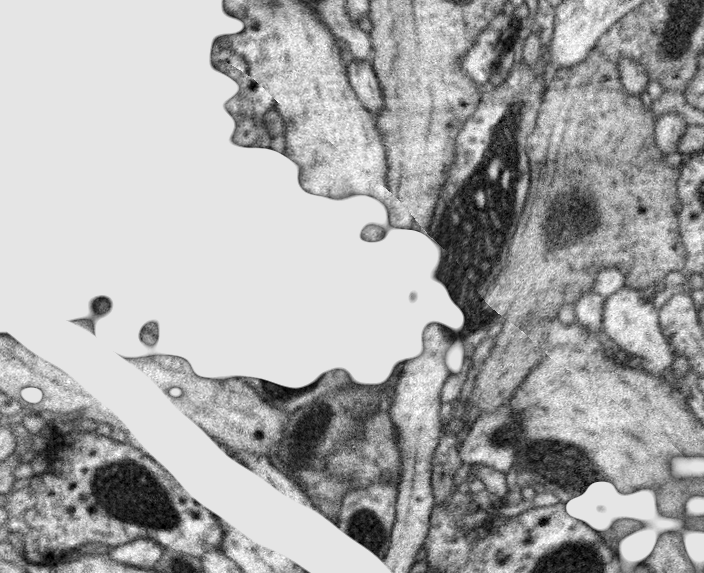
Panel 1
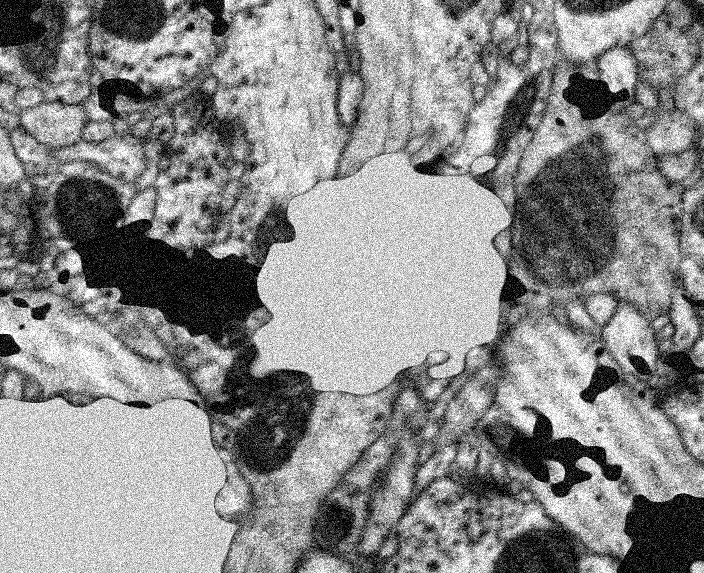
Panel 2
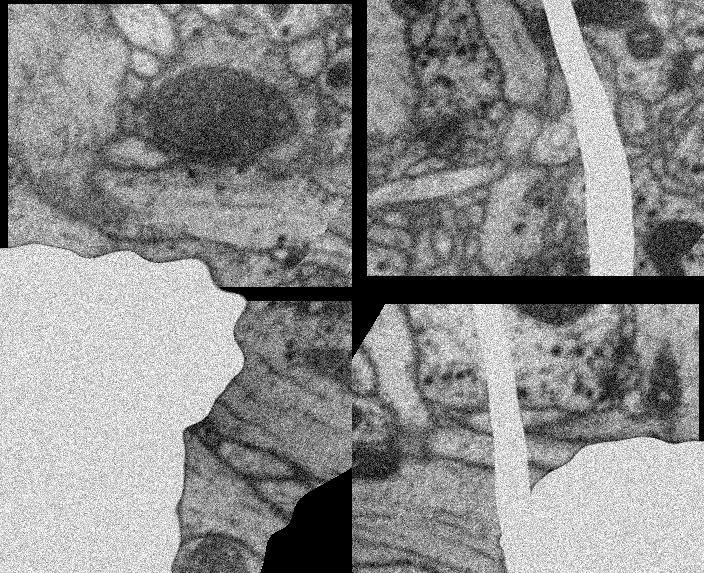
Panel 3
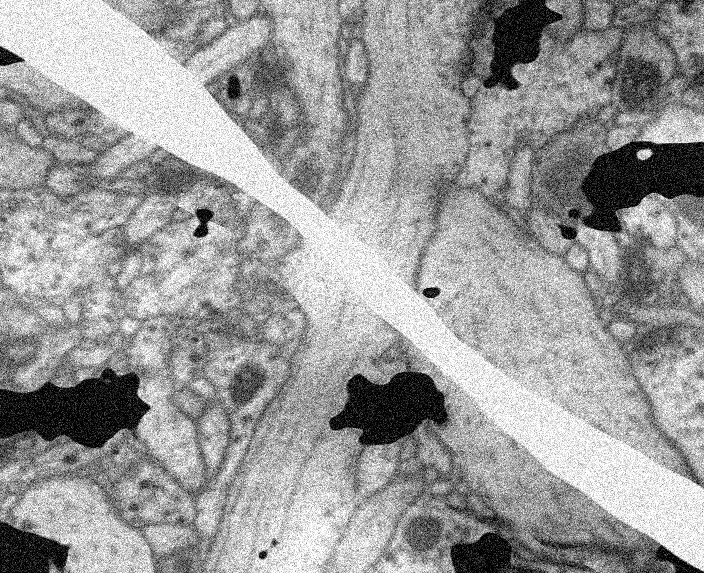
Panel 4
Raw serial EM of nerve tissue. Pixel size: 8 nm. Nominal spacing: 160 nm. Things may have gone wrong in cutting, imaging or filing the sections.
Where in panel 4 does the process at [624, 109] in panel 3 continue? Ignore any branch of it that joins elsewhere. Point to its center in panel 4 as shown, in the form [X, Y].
[191, 356]

